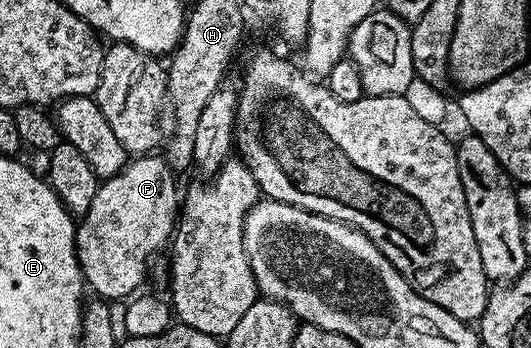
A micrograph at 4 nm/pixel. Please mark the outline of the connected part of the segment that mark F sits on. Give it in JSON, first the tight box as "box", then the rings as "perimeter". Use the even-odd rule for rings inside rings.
{"box":[75,154,181,302],"perimeter":[[[145,154],[135,159],[132,159],[122,171],[111,177],[106,177],[99,185],[97,194],[94,195],[92,205],[86,214],[80,219],[80,222],[76,225],[75,231],[75,249],[78,252],[79,265],[82,266],[82,272],[86,285],[96,291],[94,292],[98,297],[105,300],[117,302],[120,300],[128,299],[133,296],[140,288],[138,288],[147,272],[147,262],[152,256],[153,252],[166,247],[166,244],[170,241],[172,234],[177,226],[177,219],[179,213],[179,207],[181,204],[180,193],[177,194],[177,184],[175,182],[176,173],[171,165],[162,157],[155,157],[155,154]]]}

